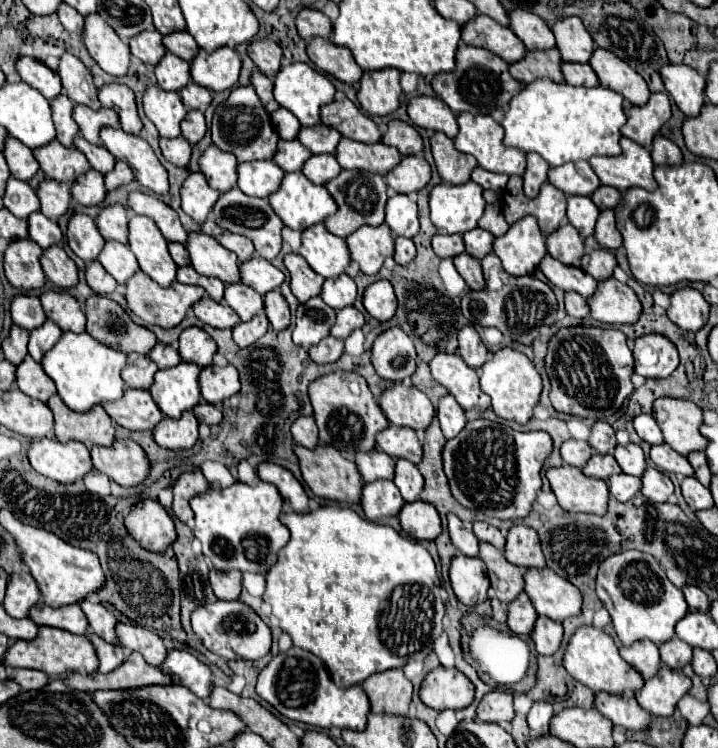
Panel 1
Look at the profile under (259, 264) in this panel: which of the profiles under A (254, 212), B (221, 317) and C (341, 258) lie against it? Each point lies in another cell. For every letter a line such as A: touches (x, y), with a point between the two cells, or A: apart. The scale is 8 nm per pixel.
A: touches (262, 257)
B: apart
C: apart

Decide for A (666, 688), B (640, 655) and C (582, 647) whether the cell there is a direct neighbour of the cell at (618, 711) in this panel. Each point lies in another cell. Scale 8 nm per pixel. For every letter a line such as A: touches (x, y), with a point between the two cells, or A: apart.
A: touches (641, 706)
B: apart
C: touches (615, 693)

